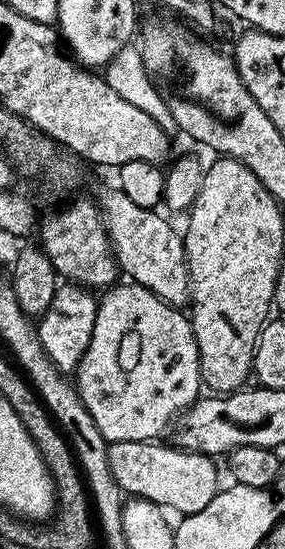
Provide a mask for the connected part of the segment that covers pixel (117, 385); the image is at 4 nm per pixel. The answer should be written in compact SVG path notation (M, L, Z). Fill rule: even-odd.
M118 282L100 297L95 330L77 367L75 387L105 441L156 441L202 395L197 339L190 317L181 312L132 282Z

